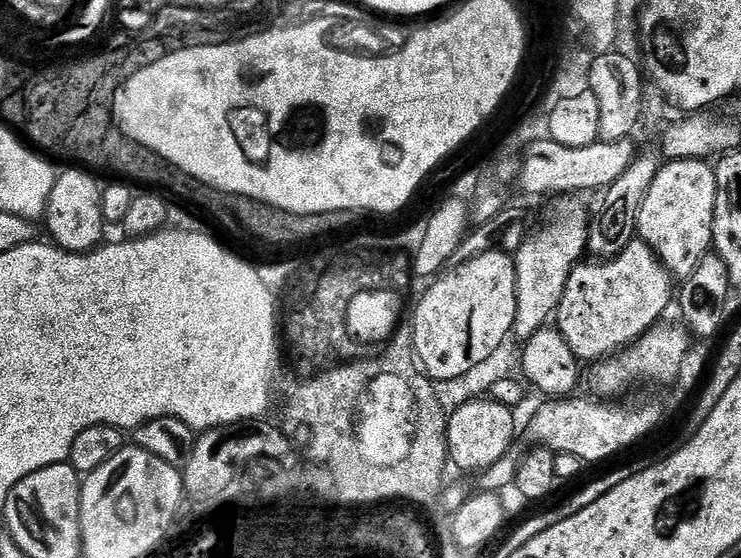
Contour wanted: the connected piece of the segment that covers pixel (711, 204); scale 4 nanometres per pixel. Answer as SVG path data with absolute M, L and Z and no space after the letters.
M668 160L657 170L657 176L640 203L634 228L639 239L655 252L673 277L687 278L694 274L695 268L709 255L712 248L712 223L716 217L717 203L716 174L711 163L704 160Z

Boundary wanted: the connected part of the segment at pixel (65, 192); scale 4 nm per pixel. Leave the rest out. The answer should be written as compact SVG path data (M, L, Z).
M76 166L69 168L72 168L69 172L61 171L57 175L54 190L50 190L46 209L48 232L52 235L51 243L57 248L63 248L65 252L90 252L105 239L106 213L102 207L102 191L91 176L91 171Z

